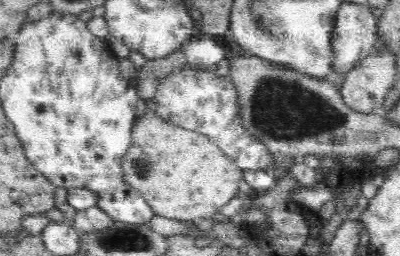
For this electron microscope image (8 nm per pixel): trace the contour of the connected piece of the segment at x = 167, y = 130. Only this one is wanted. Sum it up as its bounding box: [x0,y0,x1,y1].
[121,111,243,222]

